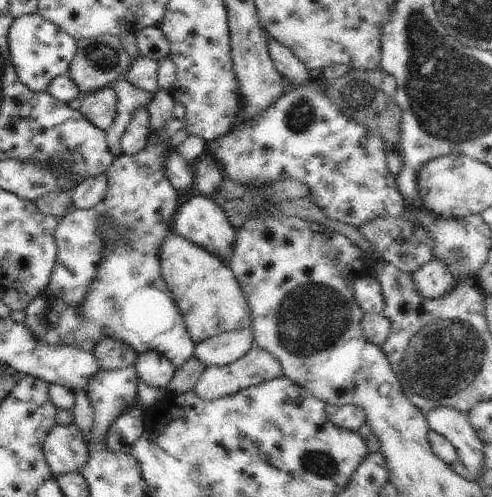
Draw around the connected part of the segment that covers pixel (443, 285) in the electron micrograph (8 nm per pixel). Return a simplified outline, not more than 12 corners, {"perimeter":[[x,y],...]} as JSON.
{"perimeter":[[430,261],[412,275],[428,300],[442,298],[458,280],[442,262]]}

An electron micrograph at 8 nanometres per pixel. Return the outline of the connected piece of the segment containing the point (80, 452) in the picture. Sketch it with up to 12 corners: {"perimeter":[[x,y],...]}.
{"perimeter":[[54,425],[42,452],[54,479],[81,473],[89,457],[82,430]]}

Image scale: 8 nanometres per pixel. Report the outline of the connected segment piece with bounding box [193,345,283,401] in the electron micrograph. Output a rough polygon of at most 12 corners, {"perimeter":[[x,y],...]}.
{"perimeter":[[254,345],[223,367],[207,366],[193,391],[213,401],[280,378],[280,361]]}

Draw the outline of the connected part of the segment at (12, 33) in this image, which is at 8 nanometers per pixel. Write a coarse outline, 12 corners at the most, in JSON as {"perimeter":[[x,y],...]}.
{"perimeter":[[40,13],[7,36],[18,80],[44,92],[66,75],[77,39]]}

